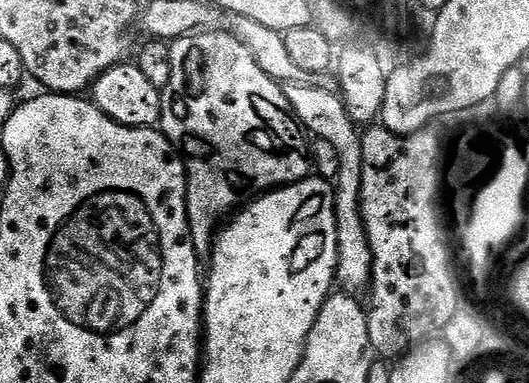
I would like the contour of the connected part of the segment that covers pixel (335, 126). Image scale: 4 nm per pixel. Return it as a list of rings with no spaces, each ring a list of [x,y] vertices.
[[[283,85],[290,106],[296,111],[296,117],[305,133],[311,134],[317,140],[330,142],[338,154],[338,174],[334,181],[336,189],[336,241],[338,242],[338,262],[336,263],[336,284],[345,293],[360,294],[372,283],[372,251],[368,238],[364,235],[364,215],[360,209],[362,198],[362,176],[364,174],[364,159],[362,158],[362,132],[357,123],[352,120],[344,99],[339,91],[325,86]]]

